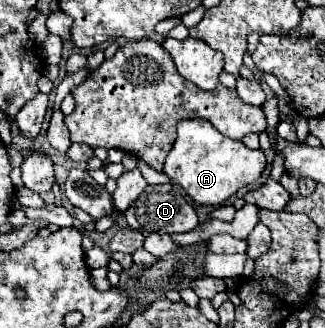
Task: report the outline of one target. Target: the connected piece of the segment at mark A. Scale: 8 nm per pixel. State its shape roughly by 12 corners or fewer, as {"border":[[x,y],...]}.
{"border":[[198,118],[164,162],[194,202],[222,204],[264,168],[262,150]]}

